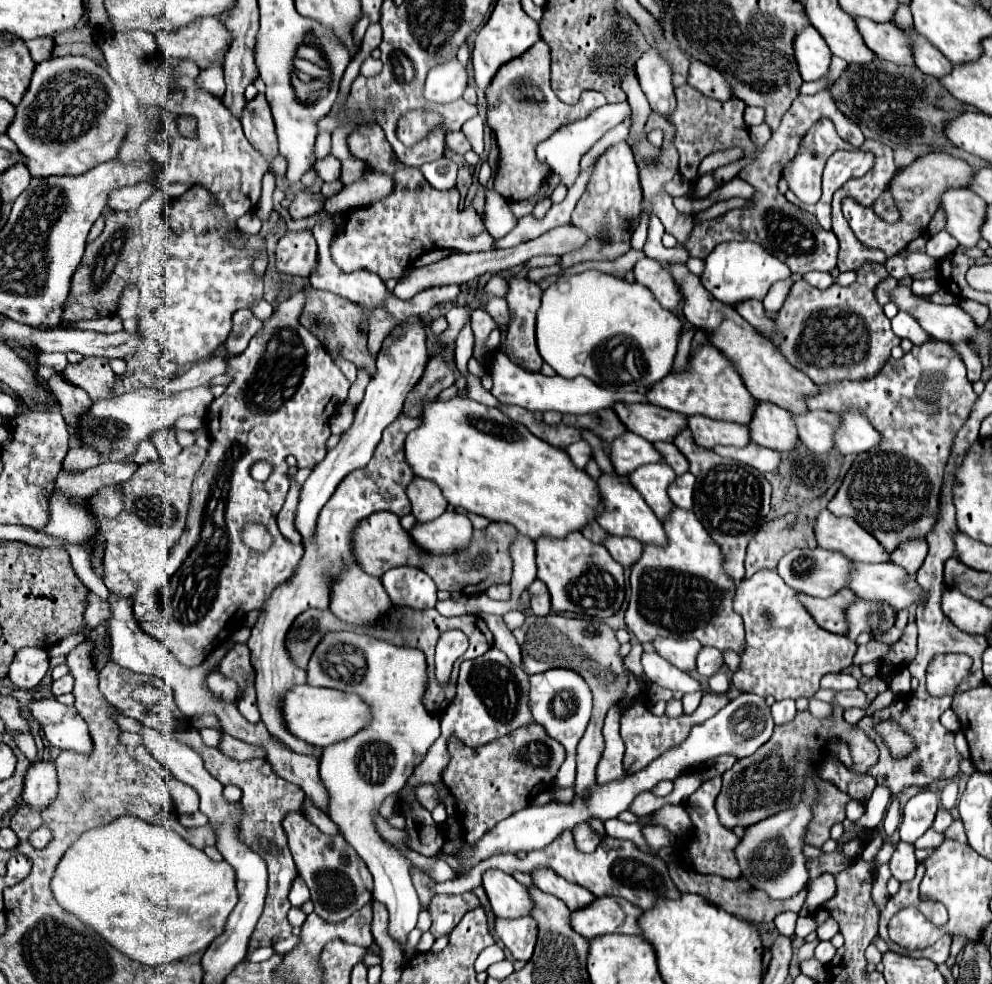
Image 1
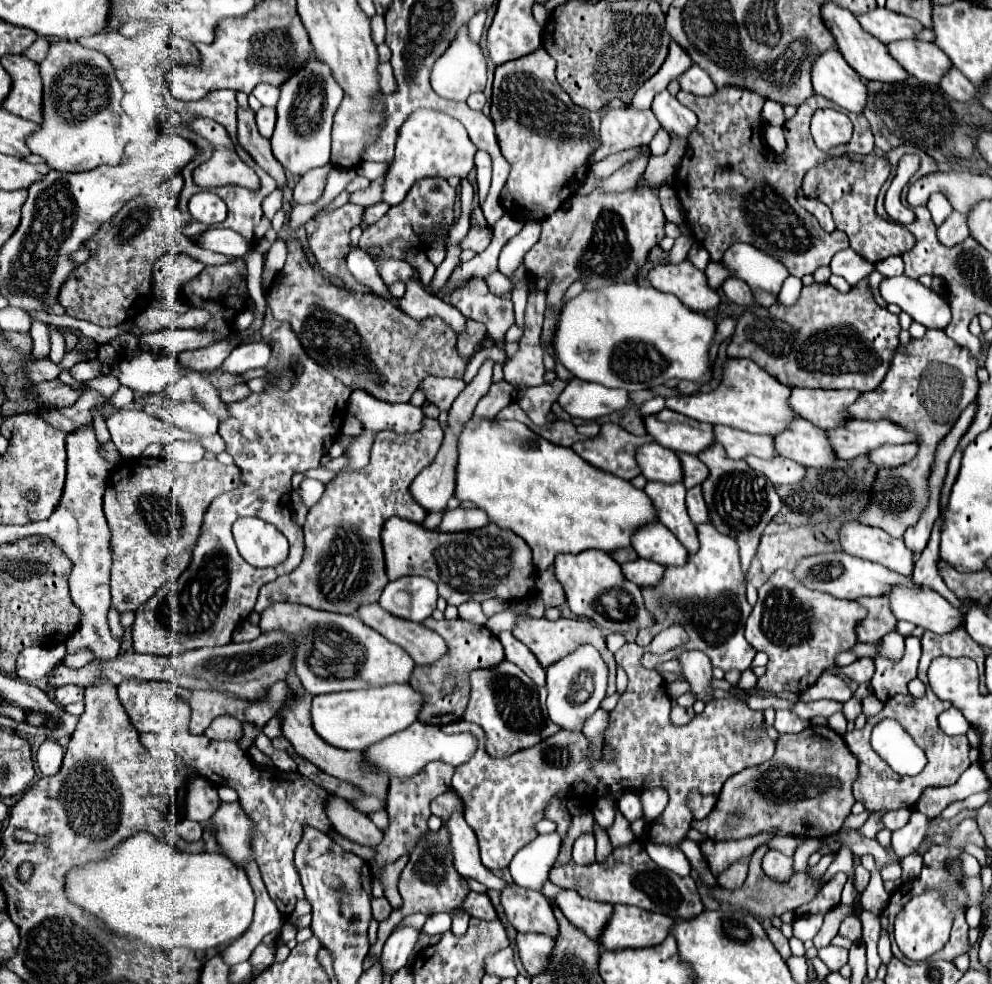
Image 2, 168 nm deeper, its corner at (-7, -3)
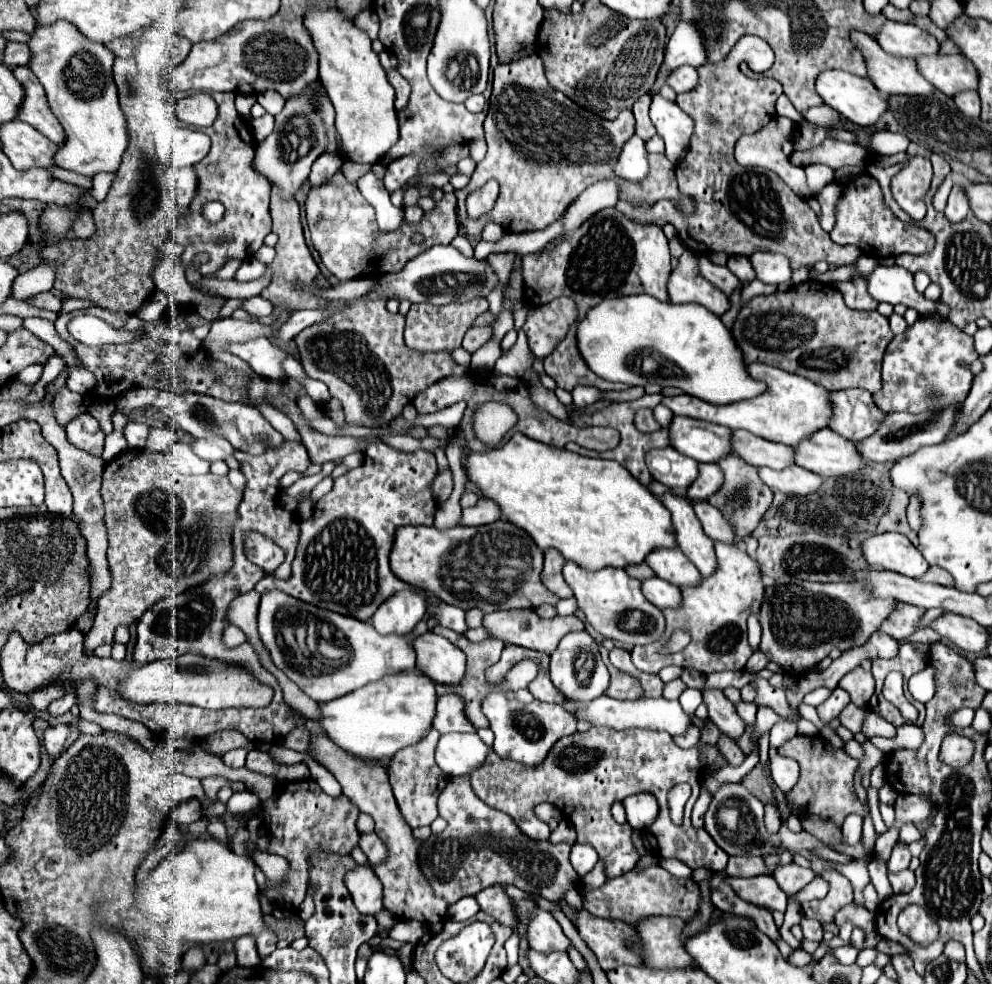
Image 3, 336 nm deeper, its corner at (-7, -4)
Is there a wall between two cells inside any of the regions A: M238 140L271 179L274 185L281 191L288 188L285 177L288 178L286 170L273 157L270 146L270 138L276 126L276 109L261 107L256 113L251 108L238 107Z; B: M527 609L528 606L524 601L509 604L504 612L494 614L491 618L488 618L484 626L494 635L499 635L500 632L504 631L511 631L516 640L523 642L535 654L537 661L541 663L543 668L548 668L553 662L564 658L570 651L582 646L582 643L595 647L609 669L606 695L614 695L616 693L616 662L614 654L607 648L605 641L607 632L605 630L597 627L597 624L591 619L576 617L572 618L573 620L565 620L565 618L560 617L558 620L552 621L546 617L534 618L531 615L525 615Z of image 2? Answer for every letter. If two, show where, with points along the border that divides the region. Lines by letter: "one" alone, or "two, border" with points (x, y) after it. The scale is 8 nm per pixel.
A: two, border (256, 113), (254, 118), (258, 131), (269, 139)
B: two, border (508, 606), (517, 617), (512, 630)

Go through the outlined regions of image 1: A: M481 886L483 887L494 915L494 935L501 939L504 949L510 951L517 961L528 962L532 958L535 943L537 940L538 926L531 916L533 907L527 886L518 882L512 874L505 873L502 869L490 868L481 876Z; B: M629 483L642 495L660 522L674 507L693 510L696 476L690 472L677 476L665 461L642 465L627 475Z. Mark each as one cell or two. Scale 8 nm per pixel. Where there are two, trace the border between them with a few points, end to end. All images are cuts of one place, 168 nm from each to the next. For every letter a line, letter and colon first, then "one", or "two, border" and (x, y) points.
A: two, border (530, 915), (518, 915), (513, 918), (496, 917)
B: two, border (676, 475), (675, 479), (666, 489), (670, 501), (675, 506)

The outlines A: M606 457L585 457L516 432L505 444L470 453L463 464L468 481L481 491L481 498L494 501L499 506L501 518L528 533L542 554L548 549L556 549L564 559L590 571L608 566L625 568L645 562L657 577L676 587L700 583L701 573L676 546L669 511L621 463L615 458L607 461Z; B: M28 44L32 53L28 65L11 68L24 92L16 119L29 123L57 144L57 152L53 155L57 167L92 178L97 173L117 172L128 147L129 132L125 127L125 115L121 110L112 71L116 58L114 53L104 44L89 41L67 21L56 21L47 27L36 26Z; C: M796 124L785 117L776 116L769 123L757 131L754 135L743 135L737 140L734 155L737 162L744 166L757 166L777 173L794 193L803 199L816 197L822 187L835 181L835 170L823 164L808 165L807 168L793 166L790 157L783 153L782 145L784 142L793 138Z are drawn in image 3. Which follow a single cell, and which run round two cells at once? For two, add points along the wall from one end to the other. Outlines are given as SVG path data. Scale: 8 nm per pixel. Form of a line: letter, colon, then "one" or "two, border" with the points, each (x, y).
A: two, border (675, 546), (655, 547), (644, 558), (644, 561)
B: two, border (28, 65), (43, 87), (48, 106), (62, 127), (64, 138), (58, 146)
C: two, border (805, 168), (806, 183), (812, 195)

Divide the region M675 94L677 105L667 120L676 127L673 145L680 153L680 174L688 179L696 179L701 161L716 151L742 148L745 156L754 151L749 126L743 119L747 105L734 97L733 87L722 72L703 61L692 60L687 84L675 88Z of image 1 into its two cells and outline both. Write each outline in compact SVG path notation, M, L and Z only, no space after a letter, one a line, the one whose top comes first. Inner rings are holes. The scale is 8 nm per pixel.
M691 61L687 84L718 101L726 102L734 98L733 87L722 72L718 72L703 61Z
M688 84L675 88L675 94L677 105L667 120L676 127L673 145L680 153L680 174L688 179L696 179L701 161L716 151L742 148L745 156L754 151L755 147L749 136L749 126L743 119L747 105L741 99L734 97L726 102L718 101Z

